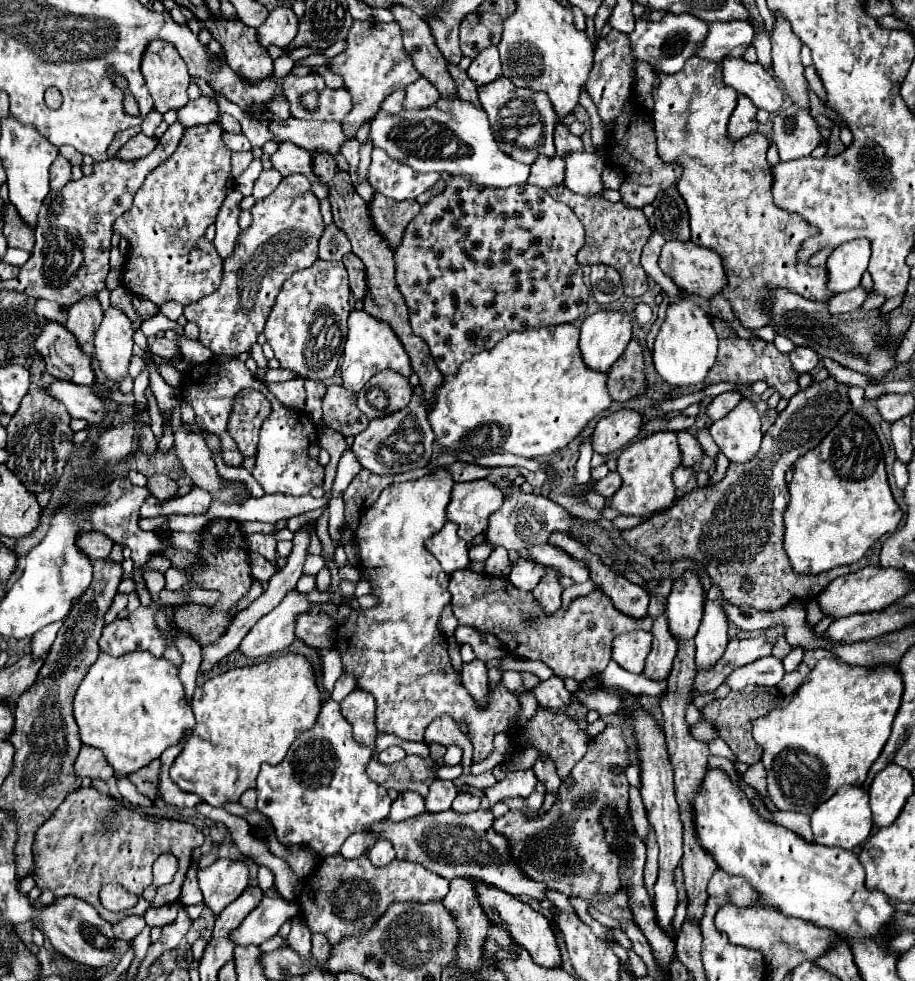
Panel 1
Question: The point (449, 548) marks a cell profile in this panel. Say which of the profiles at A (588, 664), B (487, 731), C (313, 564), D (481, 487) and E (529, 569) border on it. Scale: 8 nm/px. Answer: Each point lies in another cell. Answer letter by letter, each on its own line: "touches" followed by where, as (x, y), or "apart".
A: touches (457, 569)
B: touches (433, 554)
C: apart
D: touches (457, 531)
E: apart

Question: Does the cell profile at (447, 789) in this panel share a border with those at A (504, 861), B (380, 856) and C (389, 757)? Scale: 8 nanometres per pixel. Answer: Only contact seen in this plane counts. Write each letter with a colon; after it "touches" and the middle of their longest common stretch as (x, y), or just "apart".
A: touches (439, 811)
B: apart
C: apart

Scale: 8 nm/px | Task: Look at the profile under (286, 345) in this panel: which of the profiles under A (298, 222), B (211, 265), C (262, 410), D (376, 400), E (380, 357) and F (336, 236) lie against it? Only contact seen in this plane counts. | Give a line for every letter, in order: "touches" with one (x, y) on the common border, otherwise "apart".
A: touches (280, 290)
B: apart
C: apart
D: apart
E: touches (346, 332)
F: touches (329, 260)

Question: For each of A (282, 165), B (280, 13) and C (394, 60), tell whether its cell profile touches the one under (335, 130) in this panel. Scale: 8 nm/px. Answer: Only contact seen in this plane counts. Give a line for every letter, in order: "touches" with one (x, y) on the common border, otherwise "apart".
A: touches (297, 144)
B: apart
C: touches (345, 131)

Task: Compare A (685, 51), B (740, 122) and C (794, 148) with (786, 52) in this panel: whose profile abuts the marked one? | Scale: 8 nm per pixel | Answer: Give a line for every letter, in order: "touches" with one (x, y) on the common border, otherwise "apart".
A: apart
B: apart
C: touches (800, 104)

